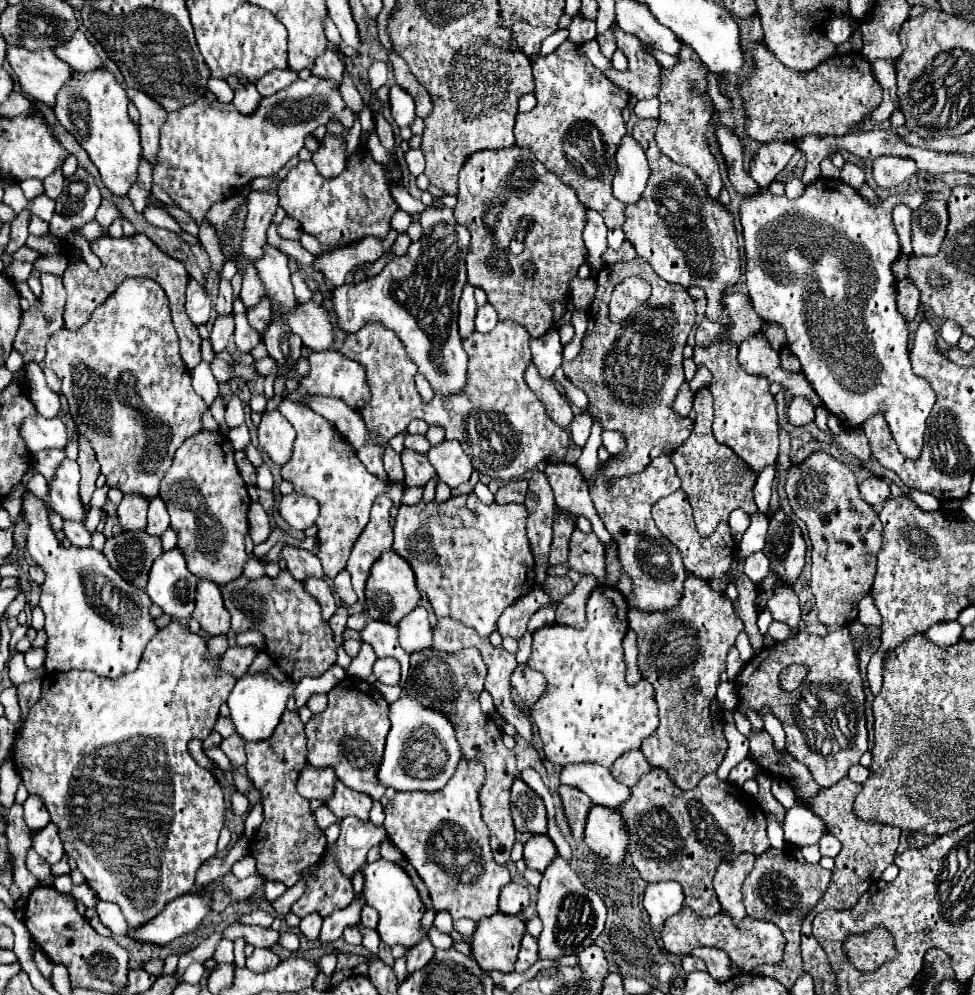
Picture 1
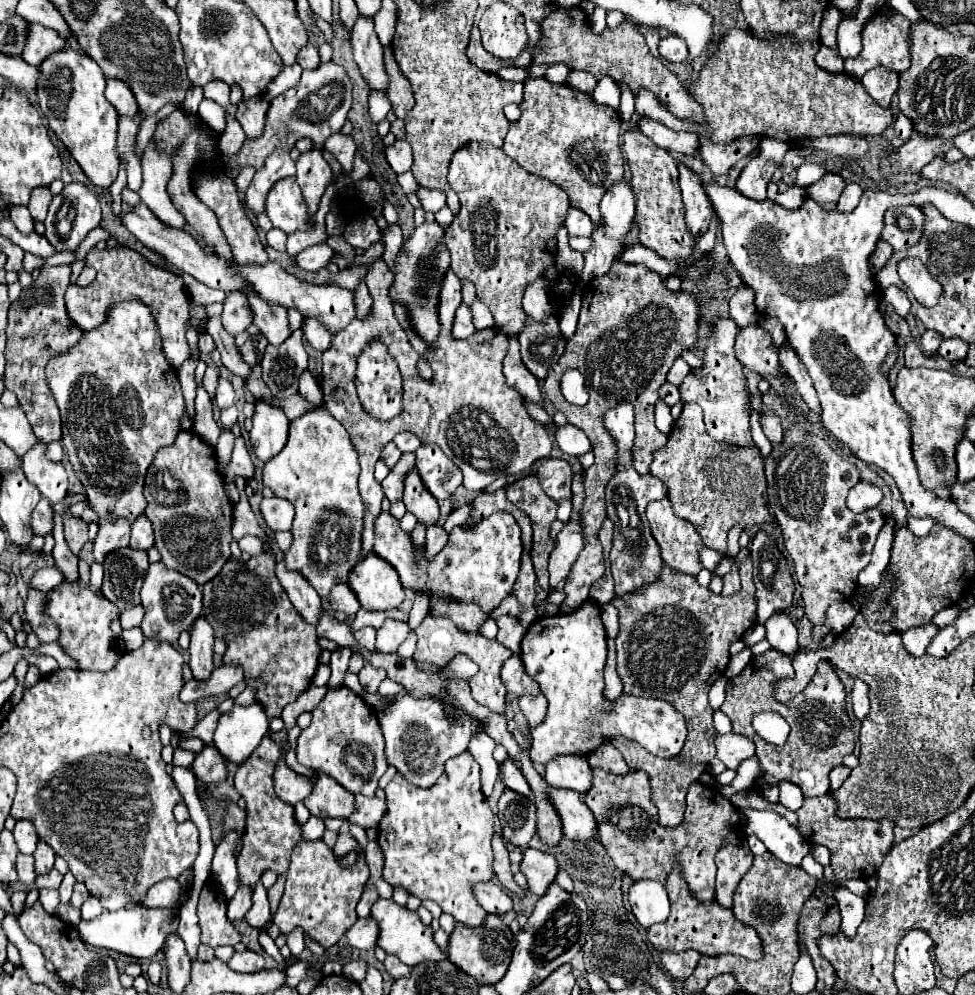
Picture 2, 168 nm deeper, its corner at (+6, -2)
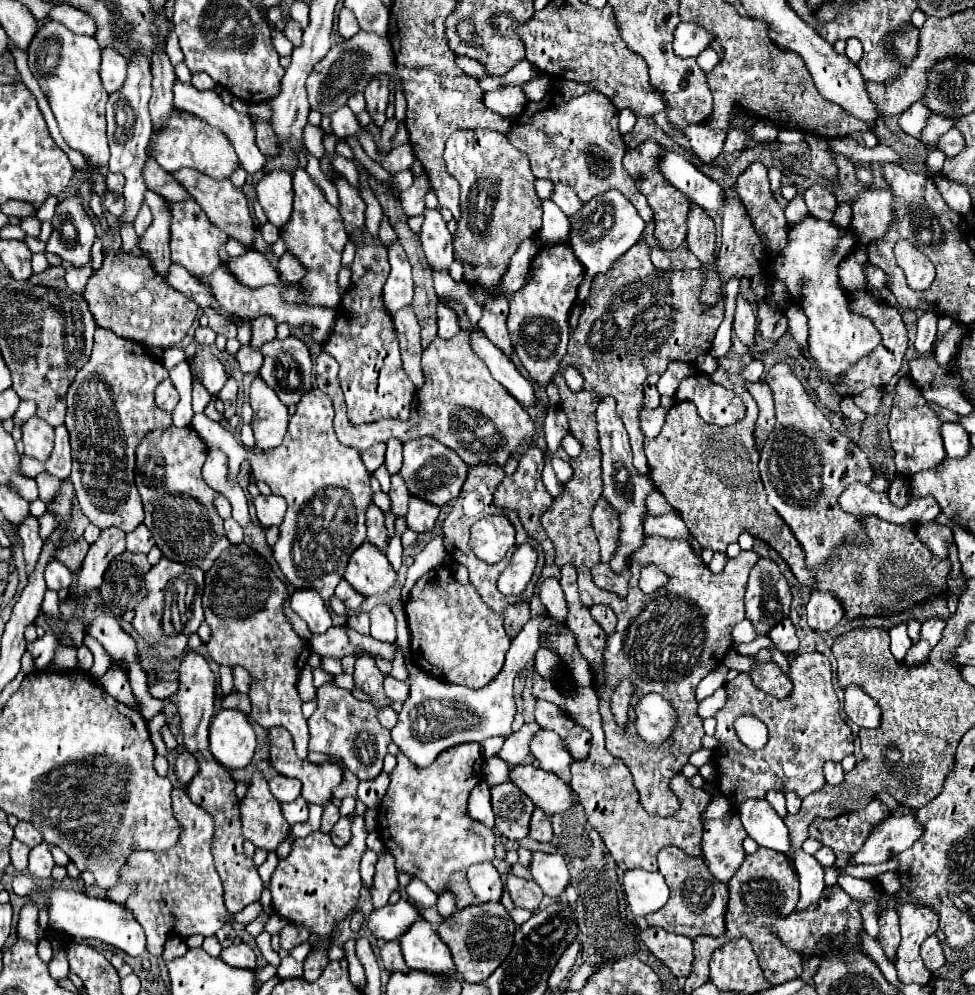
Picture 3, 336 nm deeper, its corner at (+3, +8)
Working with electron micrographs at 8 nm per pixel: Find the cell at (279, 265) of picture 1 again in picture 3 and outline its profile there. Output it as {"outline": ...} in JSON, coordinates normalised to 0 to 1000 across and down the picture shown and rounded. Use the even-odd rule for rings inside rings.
{"outline":[[[178,171],[176,177],[185,183],[185,187],[189,187],[195,195],[195,199],[199,199],[199,203],[209,211],[209,215],[213,217],[213,221],[224,227],[226,231],[230,231],[236,239],[242,239],[246,241],[250,247],[258,247],[261,243],[261,223],[258,223],[258,217],[256,217],[256,211],[254,211],[254,203],[248,195],[248,191],[240,189],[236,185],[236,181],[217,181],[215,177],[211,175],[205,175],[201,171]]]}

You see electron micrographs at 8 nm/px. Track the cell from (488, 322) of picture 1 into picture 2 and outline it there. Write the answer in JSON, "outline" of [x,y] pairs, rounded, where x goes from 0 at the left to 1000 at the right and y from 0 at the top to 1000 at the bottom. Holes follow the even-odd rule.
{"outline":[[[473,306],[469,310],[467,322],[465,322],[465,338],[467,340],[481,340],[485,334],[487,334],[487,326],[485,326],[483,310],[479,306]]]}

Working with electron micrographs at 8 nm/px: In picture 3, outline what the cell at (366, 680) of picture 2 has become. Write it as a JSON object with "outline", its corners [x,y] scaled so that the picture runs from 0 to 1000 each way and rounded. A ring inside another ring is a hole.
{"outline":[[[377,657],[365,661],[361,679],[363,679],[365,691],[369,691],[373,697],[379,699],[379,706],[384,712],[390,714],[394,710],[400,710],[400,702],[394,697],[394,691],[392,691],[394,677],[390,673],[386,673],[384,661],[379,661]]]}

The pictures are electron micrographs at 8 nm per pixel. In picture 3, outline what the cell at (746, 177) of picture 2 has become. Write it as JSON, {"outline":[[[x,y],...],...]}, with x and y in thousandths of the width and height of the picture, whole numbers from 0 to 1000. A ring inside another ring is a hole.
{"outline":[[[779,163],[769,165],[755,183],[755,193],[765,207],[771,225],[779,237],[794,235],[794,239],[784,239],[786,251],[804,251],[808,243],[808,225],[800,205],[794,201],[788,183],[788,169]]]}

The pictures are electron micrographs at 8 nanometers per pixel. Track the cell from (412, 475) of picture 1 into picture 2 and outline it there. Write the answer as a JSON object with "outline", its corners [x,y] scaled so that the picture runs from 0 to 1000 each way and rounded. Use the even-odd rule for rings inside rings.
{"outline":[[[424,470],[415,480],[415,492],[413,492],[413,505],[419,515],[428,519],[430,525],[442,529],[448,527],[450,521],[450,507],[436,494],[436,486],[432,486],[432,478],[428,478],[428,470]]]}

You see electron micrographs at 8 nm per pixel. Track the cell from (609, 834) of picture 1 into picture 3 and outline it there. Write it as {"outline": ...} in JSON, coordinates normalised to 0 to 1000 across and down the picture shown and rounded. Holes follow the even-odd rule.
{"outline":[[[527,770],[523,786],[527,786],[560,818],[578,816],[587,810],[589,796],[585,790],[570,778],[558,776],[552,770]]]}

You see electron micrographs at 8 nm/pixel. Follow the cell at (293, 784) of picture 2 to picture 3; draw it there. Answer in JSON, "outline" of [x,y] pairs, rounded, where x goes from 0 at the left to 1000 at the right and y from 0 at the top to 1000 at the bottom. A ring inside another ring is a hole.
{"outline":[[[281,780],[277,786],[275,786],[275,792],[279,796],[279,800],[285,804],[285,806],[299,806],[308,800],[308,784],[302,784],[302,782],[291,782],[291,780]]]}

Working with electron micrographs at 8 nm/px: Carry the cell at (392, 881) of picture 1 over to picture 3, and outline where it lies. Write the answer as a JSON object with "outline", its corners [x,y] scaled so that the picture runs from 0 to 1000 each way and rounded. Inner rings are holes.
{"outline":[[[435,923],[410,941],[410,951],[421,975],[441,977],[447,981],[468,977],[459,951],[455,951],[455,947],[447,941],[447,935]]]}

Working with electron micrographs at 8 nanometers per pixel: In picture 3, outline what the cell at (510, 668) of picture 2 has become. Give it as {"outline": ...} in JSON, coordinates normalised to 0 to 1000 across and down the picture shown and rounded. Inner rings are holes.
{"outline":[[[550,677],[548,699],[562,704],[562,706],[574,710],[576,714],[583,714],[583,720],[607,738],[607,750],[605,750],[603,762],[595,764],[595,766],[587,766],[587,770],[585,770],[585,776],[587,776],[585,792],[591,796],[593,806],[597,808],[605,830],[615,838],[615,842],[619,844],[624,856],[628,858],[628,862],[632,864],[634,870],[661,872],[665,876],[673,876],[675,874],[673,858],[683,850],[695,850],[702,856],[706,856],[708,860],[720,858],[718,846],[720,846],[722,828],[718,826],[718,818],[722,816],[724,808],[730,804],[730,800],[726,796],[722,796],[720,792],[710,792],[699,778],[693,778],[693,782],[689,782],[689,786],[687,786],[687,794],[697,802],[697,814],[691,818],[691,822],[667,820],[654,804],[654,796],[650,792],[646,774],[642,772],[642,768],[636,762],[628,760],[619,750],[619,734],[617,734],[613,702],[611,702],[609,691],[593,689],[583,699],[578,699],[578,697],[574,697],[574,693],[570,691],[568,685],[558,683],[554,677]]]}

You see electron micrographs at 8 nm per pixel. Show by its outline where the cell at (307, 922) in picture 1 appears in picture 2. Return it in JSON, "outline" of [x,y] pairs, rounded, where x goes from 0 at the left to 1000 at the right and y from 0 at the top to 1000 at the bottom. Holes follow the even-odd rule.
{"outline":[[[303,933],[301,937],[294,939],[294,951],[298,955],[301,961],[307,961],[313,953],[313,939],[311,939],[311,933]]]}

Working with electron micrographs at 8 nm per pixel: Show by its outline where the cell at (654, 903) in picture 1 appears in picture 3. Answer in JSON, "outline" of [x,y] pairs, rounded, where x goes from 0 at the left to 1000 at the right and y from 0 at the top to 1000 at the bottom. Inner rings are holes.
{"outline":[[[656,872],[642,874],[638,890],[650,921],[663,921],[677,915],[687,901],[687,894],[677,876],[663,876]]]}

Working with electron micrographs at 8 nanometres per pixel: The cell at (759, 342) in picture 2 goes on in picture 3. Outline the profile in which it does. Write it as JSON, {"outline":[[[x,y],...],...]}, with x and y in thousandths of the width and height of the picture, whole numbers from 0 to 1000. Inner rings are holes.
{"outline":[[[759,293],[755,297],[755,316],[753,316],[751,332],[755,334],[755,338],[759,340],[761,346],[765,346],[765,348],[773,346],[773,342],[775,342],[775,316],[773,316],[773,310],[767,304],[767,299]]]}

